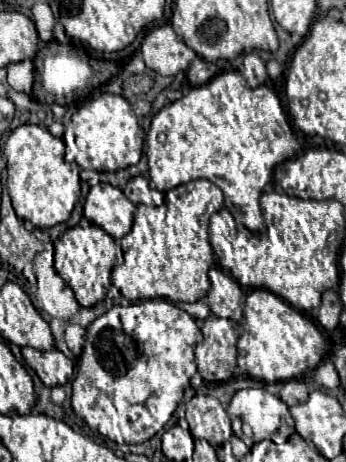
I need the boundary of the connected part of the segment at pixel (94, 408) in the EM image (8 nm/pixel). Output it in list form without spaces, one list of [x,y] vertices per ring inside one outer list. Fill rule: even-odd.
[[[164,299],[116,307],[120,307],[120,321],[126,333],[136,341],[136,361],[132,361],[124,373],[100,369],[96,377],[88,377],[88,365],[96,369],[96,345],[92,345],[92,337],[86,337],[86,345],[78,359],[78,373],[72,383],[72,409],[92,431],[116,443],[142,443],[164,429],[178,407],[184,387],[196,373],[194,347],[202,341],[202,333],[184,309]]]

